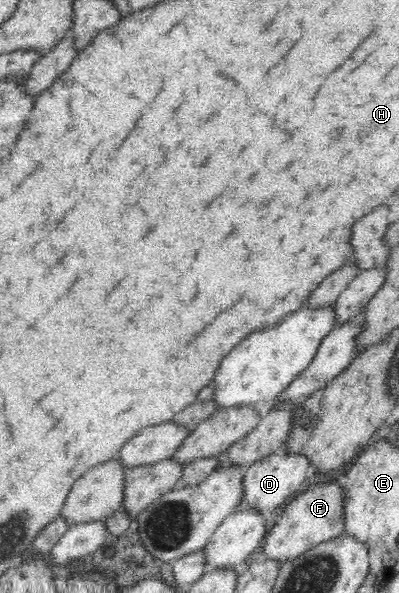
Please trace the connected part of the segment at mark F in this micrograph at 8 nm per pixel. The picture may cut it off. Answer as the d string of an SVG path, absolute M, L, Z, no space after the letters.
M336 481L307 486L283 509L280 520L268 530L262 544L267 560L284 563L312 551L317 544L327 543L343 534L343 491Z

